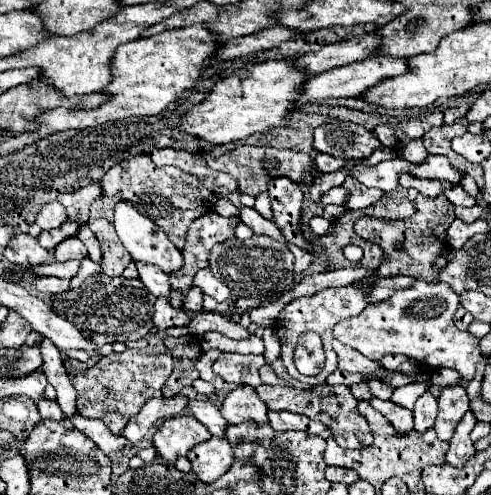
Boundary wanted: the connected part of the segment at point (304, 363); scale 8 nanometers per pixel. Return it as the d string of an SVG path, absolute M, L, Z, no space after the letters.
M312 331L299 337L298 347L294 349L294 365L302 375L318 375L324 367L325 355L320 336Z

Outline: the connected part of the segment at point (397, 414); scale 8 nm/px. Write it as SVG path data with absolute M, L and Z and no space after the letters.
M372 397L368 403L376 411L380 411L394 425L394 429L398 429L400 433L410 433L414 429L414 417L412 417L410 409L404 409L396 403L392 403L392 401L382 401L382 399L376 399L376 397Z

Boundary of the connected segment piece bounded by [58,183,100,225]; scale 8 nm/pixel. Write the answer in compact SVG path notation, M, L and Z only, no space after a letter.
M96 183L96 185L88 185L88 187L82 187L78 191L72 191L72 193L62 193L58 197L58 201L64 205L70 221L86 225L90 205L98 195L100 195L100 185Z

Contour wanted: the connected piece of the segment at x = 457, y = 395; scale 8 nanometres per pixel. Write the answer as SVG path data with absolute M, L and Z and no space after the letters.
M458 385L444 387L440 393L440 399L438 399L438 405L440 405L440 413L438 413L438 419L434 423L434 429L442 441L450 441L458 421L470 409L468 407L468 395Z

